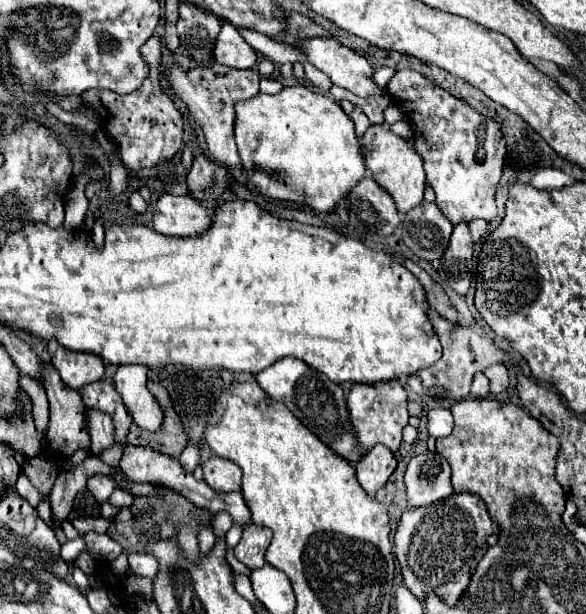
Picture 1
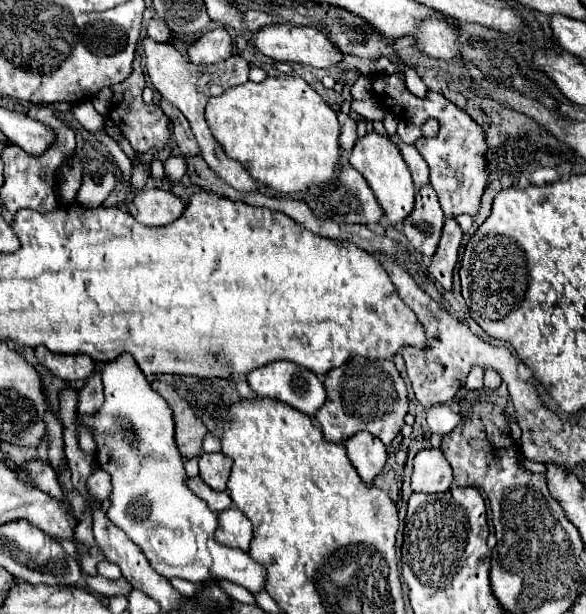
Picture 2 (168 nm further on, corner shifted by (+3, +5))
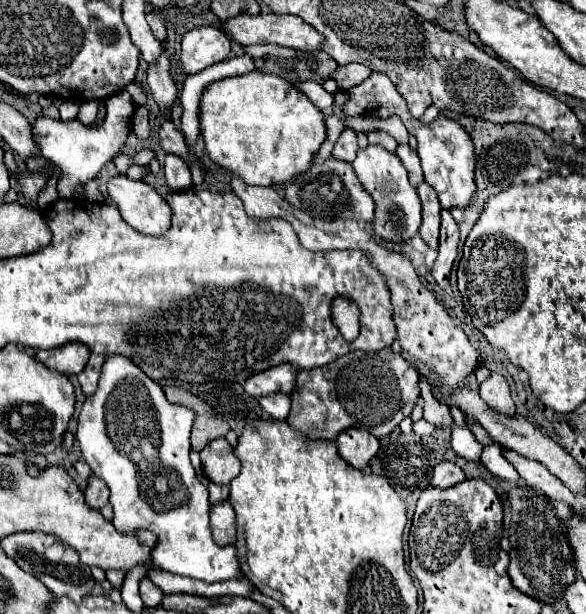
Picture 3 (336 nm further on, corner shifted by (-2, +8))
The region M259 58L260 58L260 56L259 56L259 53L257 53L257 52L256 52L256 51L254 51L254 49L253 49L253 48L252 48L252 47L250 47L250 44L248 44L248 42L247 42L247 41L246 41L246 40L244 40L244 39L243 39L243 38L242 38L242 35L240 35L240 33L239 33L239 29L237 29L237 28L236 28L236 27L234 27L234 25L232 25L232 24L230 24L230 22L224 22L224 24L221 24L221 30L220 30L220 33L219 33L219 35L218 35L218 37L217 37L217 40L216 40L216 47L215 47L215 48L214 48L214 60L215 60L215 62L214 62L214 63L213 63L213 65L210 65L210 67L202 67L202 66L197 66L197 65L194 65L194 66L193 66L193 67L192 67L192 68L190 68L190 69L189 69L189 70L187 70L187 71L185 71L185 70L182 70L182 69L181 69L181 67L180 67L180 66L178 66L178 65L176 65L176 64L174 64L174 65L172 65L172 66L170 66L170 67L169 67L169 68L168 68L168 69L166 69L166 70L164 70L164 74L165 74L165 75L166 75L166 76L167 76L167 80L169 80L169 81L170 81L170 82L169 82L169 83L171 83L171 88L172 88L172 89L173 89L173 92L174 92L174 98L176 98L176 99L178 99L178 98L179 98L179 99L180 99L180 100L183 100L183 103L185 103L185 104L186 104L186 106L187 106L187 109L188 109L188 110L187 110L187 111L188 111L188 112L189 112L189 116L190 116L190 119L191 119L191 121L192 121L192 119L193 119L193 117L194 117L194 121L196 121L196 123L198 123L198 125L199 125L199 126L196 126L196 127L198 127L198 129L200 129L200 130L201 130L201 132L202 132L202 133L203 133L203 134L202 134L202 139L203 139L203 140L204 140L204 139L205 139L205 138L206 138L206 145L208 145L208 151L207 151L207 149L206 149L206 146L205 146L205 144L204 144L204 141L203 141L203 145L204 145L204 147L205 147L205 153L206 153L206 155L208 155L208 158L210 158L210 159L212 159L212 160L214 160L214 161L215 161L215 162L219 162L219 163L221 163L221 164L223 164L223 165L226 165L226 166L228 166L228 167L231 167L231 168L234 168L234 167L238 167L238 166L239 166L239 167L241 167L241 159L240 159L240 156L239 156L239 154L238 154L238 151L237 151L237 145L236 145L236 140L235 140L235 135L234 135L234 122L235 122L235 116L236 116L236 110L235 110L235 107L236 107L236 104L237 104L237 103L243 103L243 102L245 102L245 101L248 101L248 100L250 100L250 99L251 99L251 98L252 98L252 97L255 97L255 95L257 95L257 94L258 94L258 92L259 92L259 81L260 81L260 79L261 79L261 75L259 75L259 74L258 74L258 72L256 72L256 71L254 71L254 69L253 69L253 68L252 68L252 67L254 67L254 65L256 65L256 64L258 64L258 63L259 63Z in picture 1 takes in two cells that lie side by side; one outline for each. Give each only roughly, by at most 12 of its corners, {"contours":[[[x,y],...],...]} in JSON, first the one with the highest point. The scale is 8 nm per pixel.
{"contours":[[[224,22],[214,60],[237,69],[253,69],[259,53],[239,29]],[[214,62],[164,70],[206,138],[208,158],[241,167],[236,104],[261,75]]]}

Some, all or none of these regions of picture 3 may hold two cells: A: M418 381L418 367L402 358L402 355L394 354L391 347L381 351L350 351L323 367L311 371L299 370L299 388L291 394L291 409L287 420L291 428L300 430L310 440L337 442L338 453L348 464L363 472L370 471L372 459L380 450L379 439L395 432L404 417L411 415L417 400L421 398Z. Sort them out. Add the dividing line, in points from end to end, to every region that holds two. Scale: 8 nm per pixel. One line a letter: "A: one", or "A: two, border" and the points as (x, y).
A: two, border (378, 439), (367, 429), (352, 426), (346, 428), (335, 440)

